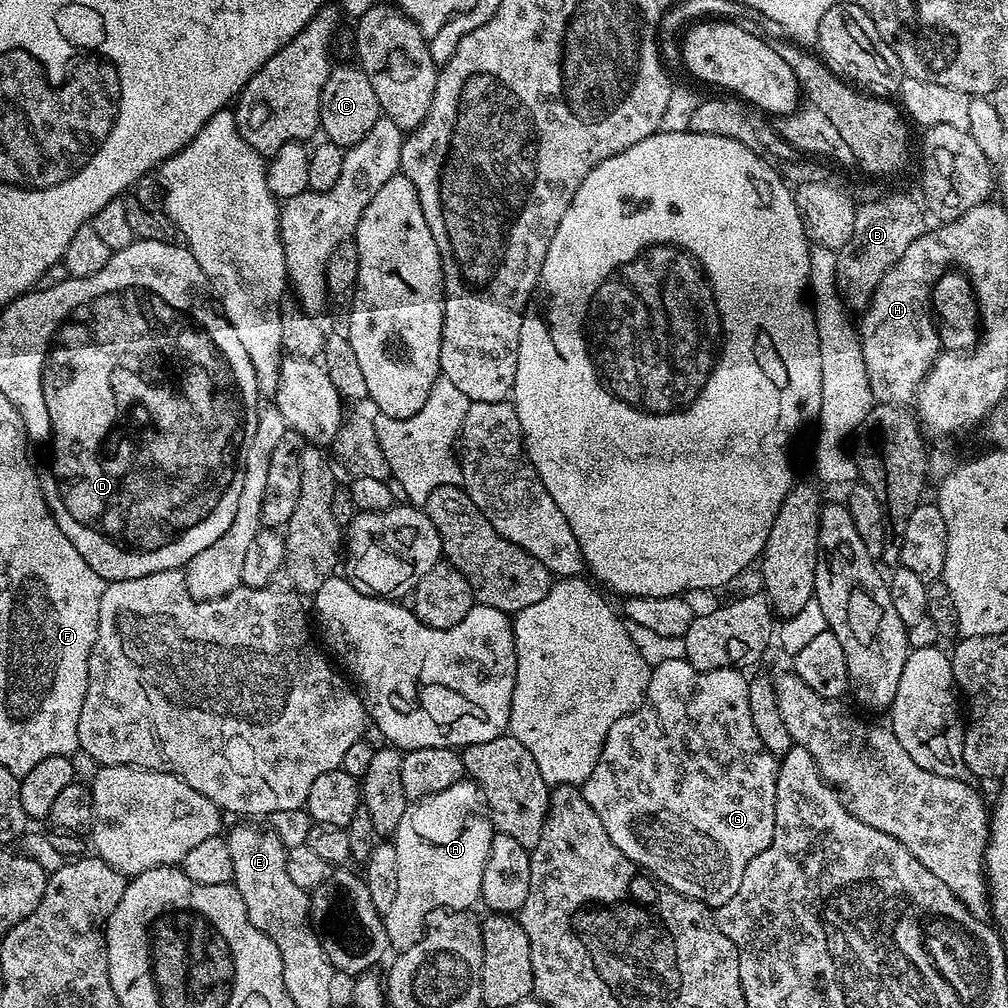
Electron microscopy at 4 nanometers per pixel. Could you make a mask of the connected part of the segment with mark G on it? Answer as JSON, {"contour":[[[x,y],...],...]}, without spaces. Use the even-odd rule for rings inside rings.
{"contour":[[[685,659],[671,660],[670,662],[662,662],[661,664],[655,665],[655,667],[652,668],[652,677],[648,683],[644,701],[630,714],[626,714],[626,718],[618,718],[618,722],[614,722],[614,726],[610,726],[610,734],[602,746],[602,754],[598,758],[598,762],[594,766],[590,778],[584,781],[582,785],[586,802],[590,802],[594,814],[598,814],[598,818],[602,818],[602,826],[606,826],[606,834],[610,834],[610,842],[614,842],[614,846],[618,846],[618,850],[622,850],[622,854],[626,854],[626,858],[630,858],[634,861],[637,868],[643,870],[649,877],[655,878],[663,887],[673,888],[674,891],[680,892],[692,900],[700,900],[713,910],[719,909],[721,904],[730,902],[730,898],[734,898],[734,890],[738,890],[738,886],[742,883],[742,874],[746,874],[746,866],[750,866],[750,858],[762,854],[762,850],[766,850],[766,846],[770,846],[770,842],[774,838],[774,798],[776,797],[776,769],[778,767],[778,760],[777,757],[770,754],[770,750],[766,750],[762,746],[762,738],[758,738],[758,730],[754,730],[754,718],[750,718],[748,682],[749,677],[739,668],[723,668],[722,670],[699,672],[697,668],[690,666]]]}

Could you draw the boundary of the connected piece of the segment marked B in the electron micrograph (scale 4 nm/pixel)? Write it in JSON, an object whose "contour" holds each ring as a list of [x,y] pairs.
{"contour":[[[892,192],[857,207],[854,234],[836,257],[836,288],[849,309],[866,309],[886,272],[898,262],[906,248],[925,233],[926,212],[921,201],[917,197],[916,200],[904,192]]]}

